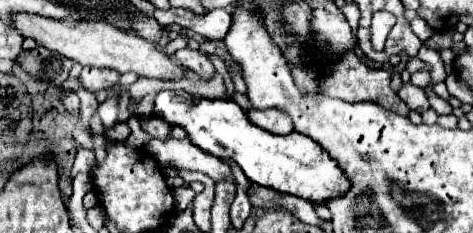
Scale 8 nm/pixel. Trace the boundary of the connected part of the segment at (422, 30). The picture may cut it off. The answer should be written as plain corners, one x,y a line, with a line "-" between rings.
413,18
411,20
411,30
421,38
421,40
427,40
431,34
433,34
433,28
423,20
423,18

